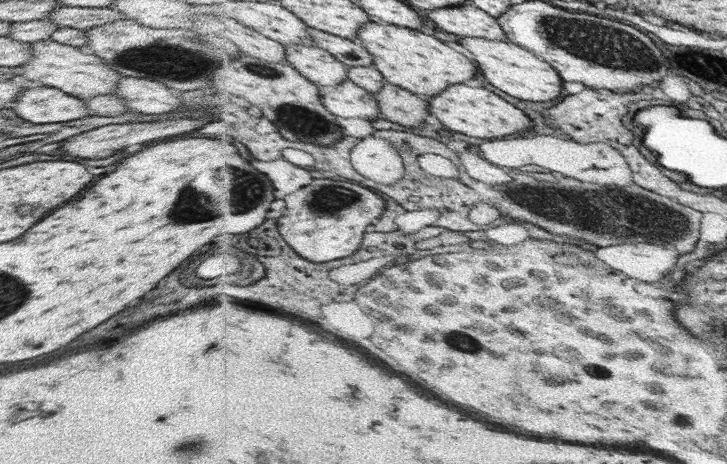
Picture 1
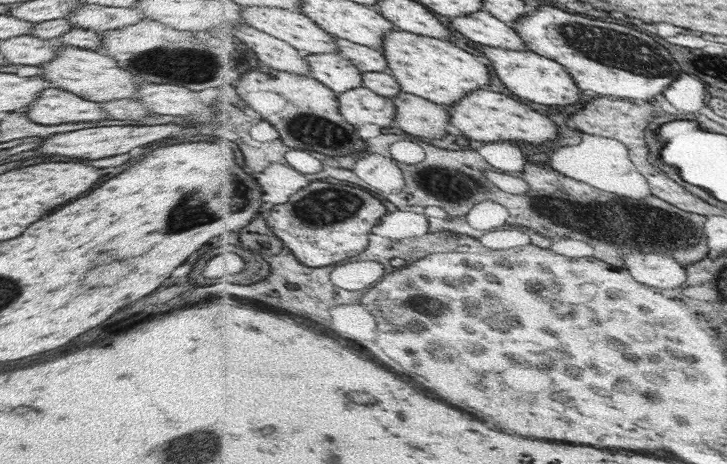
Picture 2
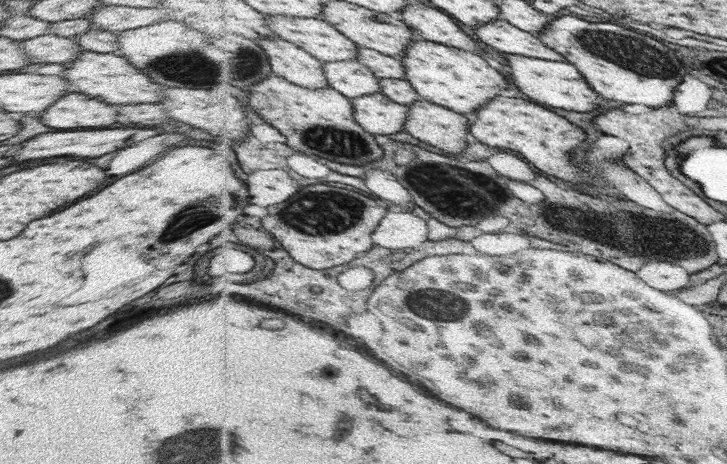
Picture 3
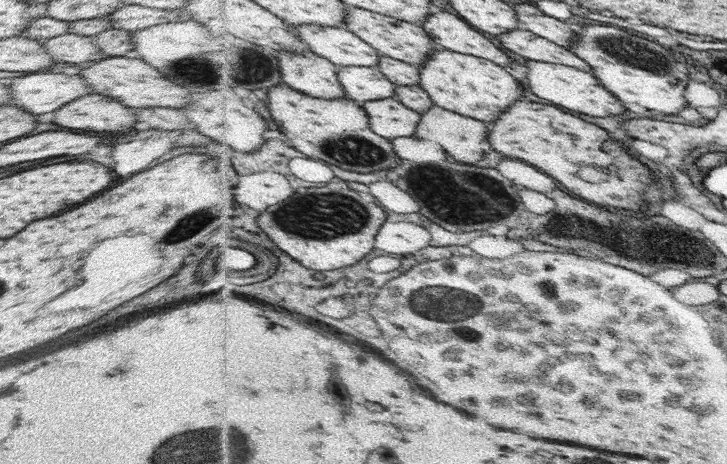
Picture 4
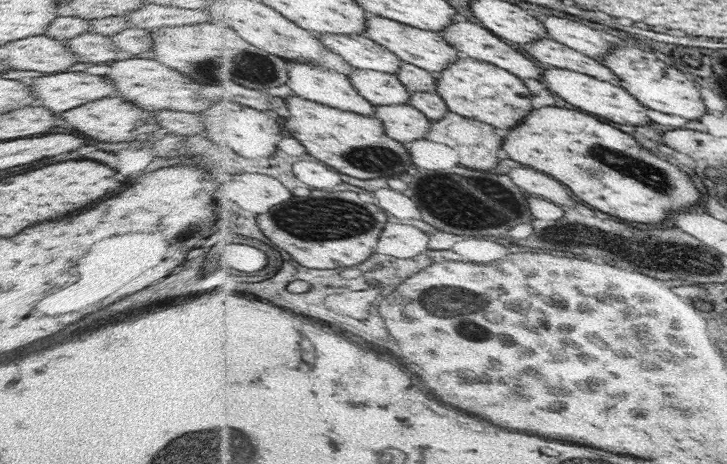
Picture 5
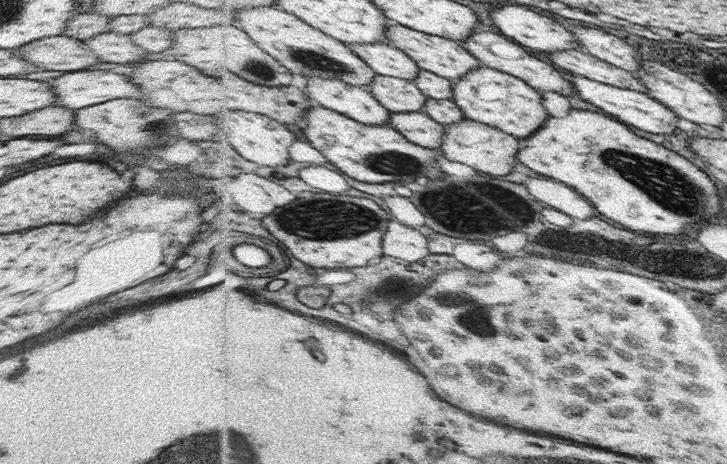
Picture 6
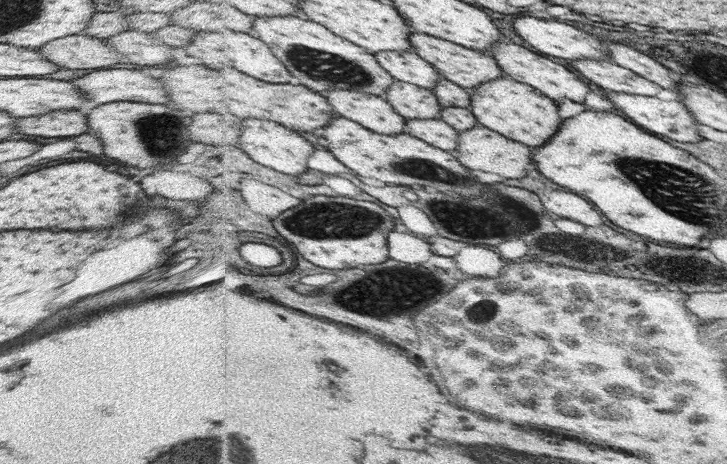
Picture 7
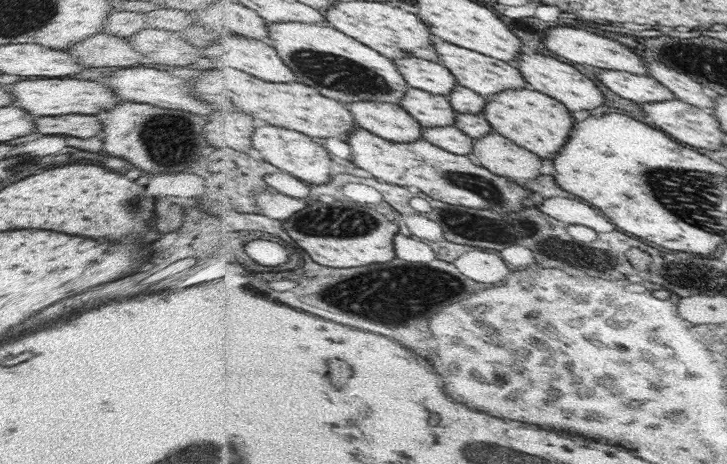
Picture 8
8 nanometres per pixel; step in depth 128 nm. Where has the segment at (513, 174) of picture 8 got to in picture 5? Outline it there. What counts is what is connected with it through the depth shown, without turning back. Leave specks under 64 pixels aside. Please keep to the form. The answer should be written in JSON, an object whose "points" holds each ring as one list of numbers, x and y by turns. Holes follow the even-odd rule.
{"points":[[448,112,444,118,433,121,432,128,427,134,427,139,451,146,459,152,461,156,461,165,478,170,489,172,497,168,498,164,505,161,505,156,501,150,503,145,503,133,495,126,469,119,457,112]]}

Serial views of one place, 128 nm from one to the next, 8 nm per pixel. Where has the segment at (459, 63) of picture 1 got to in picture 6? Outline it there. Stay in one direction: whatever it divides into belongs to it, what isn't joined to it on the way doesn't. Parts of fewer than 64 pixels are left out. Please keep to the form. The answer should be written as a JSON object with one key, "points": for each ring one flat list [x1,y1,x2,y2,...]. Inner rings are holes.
{"points":[[482,65,460,80,454,80,453,85,453,100,463,108,470,120,497,128,521,141,538,131,550,116,542,106,542,97,537,89,500,69]]}

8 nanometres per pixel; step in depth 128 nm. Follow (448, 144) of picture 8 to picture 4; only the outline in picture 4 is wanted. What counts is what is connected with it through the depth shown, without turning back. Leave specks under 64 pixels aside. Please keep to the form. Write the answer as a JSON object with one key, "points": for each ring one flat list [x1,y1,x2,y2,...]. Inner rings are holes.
{"points":[[395,97,371,100,363,104,371,116,371,125,384,138,416,136,423,114]]}

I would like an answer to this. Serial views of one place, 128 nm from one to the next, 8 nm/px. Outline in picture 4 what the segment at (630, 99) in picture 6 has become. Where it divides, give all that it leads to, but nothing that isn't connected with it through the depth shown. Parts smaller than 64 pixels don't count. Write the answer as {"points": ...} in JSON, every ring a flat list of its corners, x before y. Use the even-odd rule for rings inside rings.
{"points":[[528,59,524,64,528,68,526,80,528,80,528,86,530,86,532,92,556,107,562,106,562,108,567,108,572,112,580,112,590,116,618,116,625,110,620,100,607,88,604,88,591,72,584,72,565,64]]}

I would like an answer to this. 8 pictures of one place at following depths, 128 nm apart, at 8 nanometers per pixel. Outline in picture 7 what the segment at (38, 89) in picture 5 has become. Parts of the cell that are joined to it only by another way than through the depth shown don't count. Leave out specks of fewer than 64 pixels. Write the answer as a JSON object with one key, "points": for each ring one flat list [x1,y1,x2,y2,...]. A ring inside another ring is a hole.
{"points":[[110,68,96,69,94,72,71,80,85,94,88,108,100,106,107,102,130,101,145,102,148,104,170,104,167,92,159,78,146,75,138,69]]}

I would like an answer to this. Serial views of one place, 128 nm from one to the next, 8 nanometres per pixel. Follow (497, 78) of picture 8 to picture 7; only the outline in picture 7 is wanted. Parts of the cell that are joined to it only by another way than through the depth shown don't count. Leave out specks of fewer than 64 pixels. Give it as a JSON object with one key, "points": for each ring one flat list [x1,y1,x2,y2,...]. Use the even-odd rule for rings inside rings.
{"points":[[414,31,411,34,411,41,415,52,423,56,424,60,431,62,443,74,444,78,454,81,466,89,471,89,479,84,505,76,503,69,499,67,499,64,496,64,496,60,486,52,477,51,476,49,456,44,451,40,444,40,418,31]]}

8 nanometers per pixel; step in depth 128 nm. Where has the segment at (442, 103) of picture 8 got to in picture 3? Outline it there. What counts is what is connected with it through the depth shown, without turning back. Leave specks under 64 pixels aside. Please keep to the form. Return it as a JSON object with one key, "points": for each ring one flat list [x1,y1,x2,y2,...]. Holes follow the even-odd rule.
{"points":[[359,60,324,62,325,73,332,87,351,99,383,92,381,79,374,67]]}

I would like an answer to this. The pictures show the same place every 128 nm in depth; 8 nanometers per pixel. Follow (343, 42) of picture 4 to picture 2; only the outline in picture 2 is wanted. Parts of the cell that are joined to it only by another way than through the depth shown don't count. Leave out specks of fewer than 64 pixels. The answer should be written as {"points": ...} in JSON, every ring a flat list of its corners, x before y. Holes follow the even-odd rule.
{"points":[[256,6,246,8,243,17,248,24,289,42,304,53,340,53,336,36,322,28,311,16,290,9]]}

